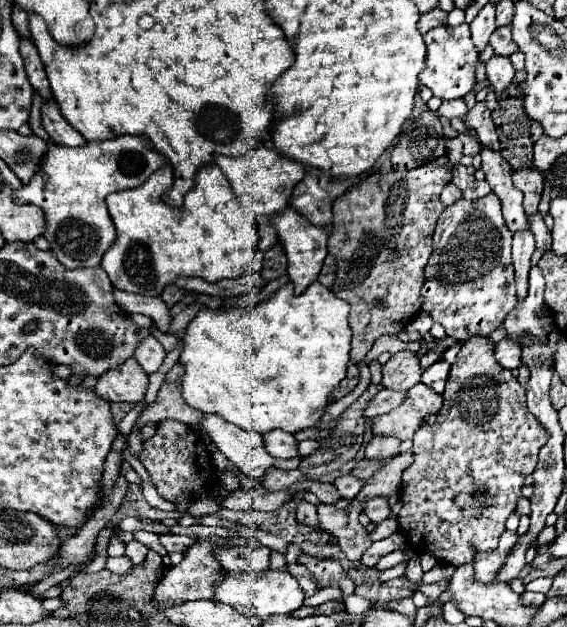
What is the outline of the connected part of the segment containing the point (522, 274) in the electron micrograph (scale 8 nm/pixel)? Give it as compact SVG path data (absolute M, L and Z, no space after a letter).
M516 231L512 239L512 263L516 269L516 293L518 299L526 295L530 257L534 253L534 235L532 231Z

